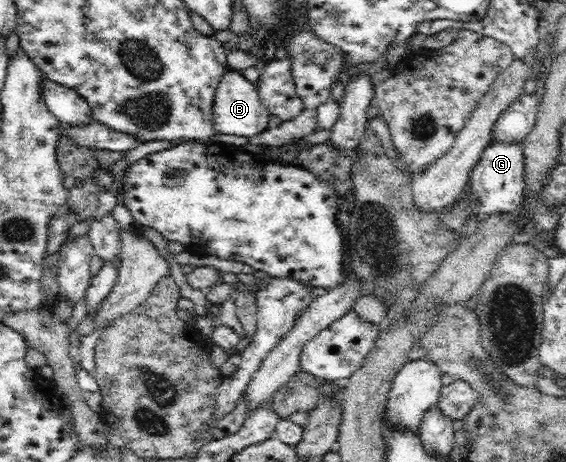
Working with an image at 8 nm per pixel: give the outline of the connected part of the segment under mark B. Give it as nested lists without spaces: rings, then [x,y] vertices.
[[[227,70],[219,81],[213,105],[215,130],[220,134],[255,136],[267,129],[269,109],[262,103],[256,83],[247,80],[240,71]]]

